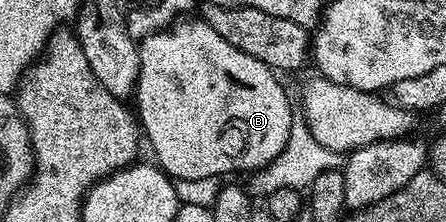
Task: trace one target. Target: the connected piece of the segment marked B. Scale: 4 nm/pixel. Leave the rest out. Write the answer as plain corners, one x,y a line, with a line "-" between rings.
192,19
181,20
167,31
151,33
139,42
140,77
134,102
143,136
156,152
155,164
177,182
204,181
219,173
248,175
264,169
286,147
294,118
288,93
280,86
281,78
254,55
246,55
246,51
222,39
207,21
188,20

